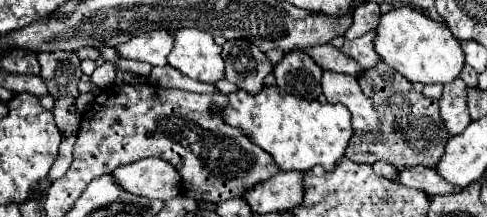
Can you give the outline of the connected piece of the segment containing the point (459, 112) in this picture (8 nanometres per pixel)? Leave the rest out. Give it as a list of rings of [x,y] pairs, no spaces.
[[[459,77],[453,79],[453,83],[445,85],[439,99],[439,111],[449,135],[461,133],[461,127],[467,127],[471,123],[467,111],[467,85]]]

